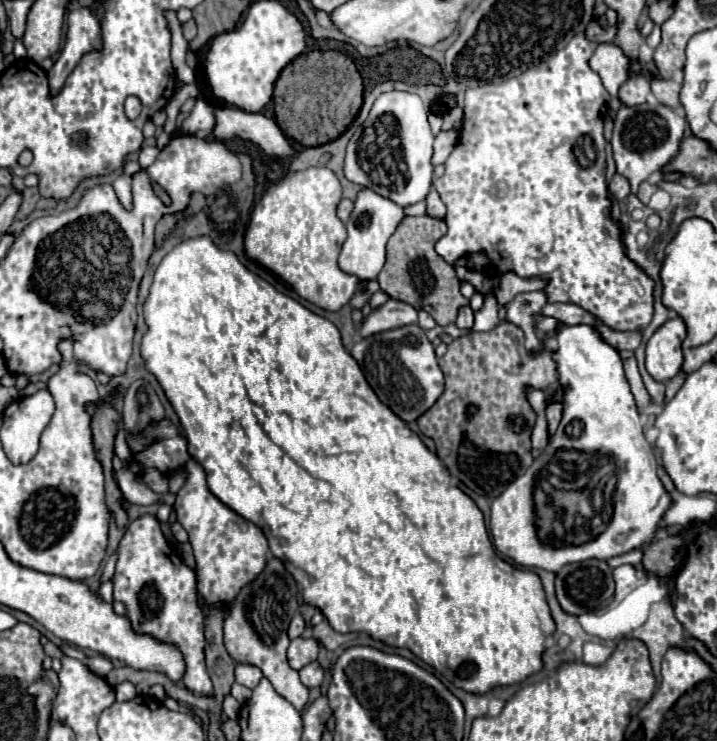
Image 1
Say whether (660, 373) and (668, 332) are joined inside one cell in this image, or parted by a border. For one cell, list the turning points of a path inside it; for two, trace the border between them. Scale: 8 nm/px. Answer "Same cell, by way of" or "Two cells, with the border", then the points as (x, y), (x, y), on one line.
Same cell, by way of (659, 369), (653, 342)

